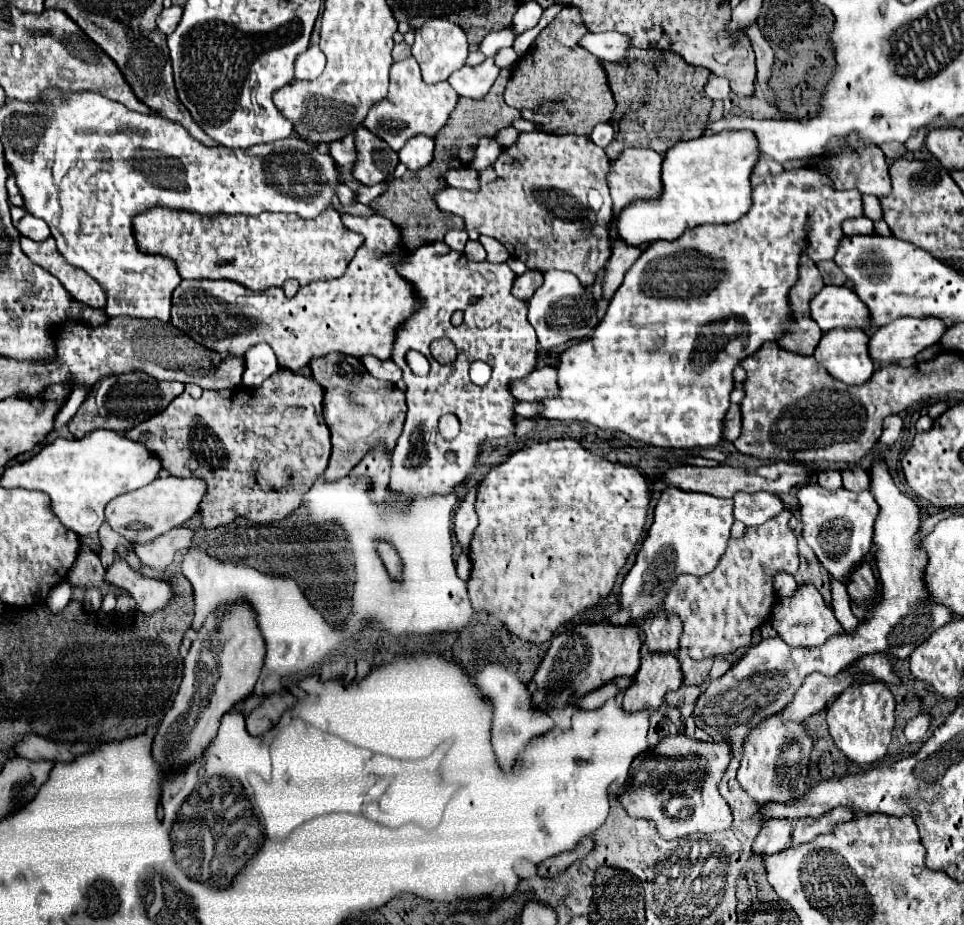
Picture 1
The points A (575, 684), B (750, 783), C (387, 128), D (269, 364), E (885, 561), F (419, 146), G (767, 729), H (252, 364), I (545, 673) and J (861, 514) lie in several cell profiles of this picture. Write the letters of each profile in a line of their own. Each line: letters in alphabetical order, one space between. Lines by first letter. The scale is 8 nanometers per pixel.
A I
B G
C
D H
E
F
J

